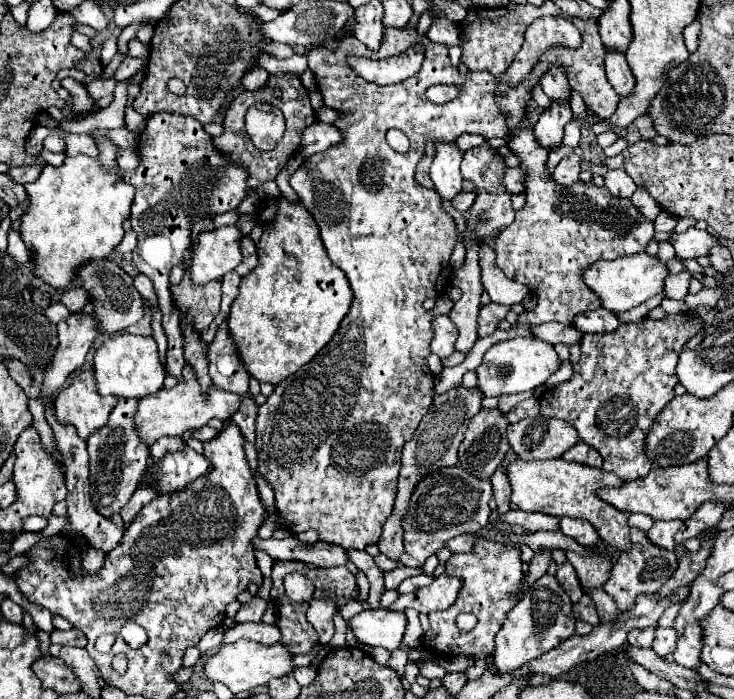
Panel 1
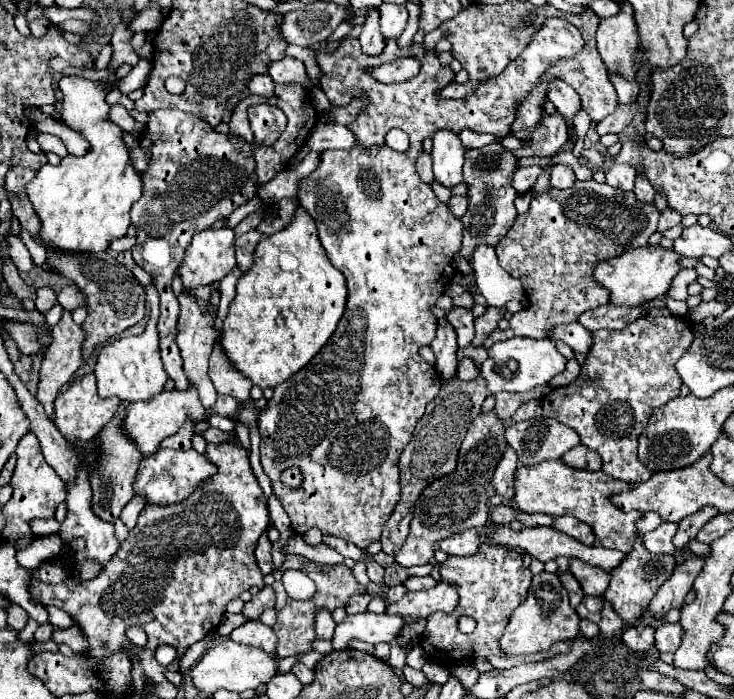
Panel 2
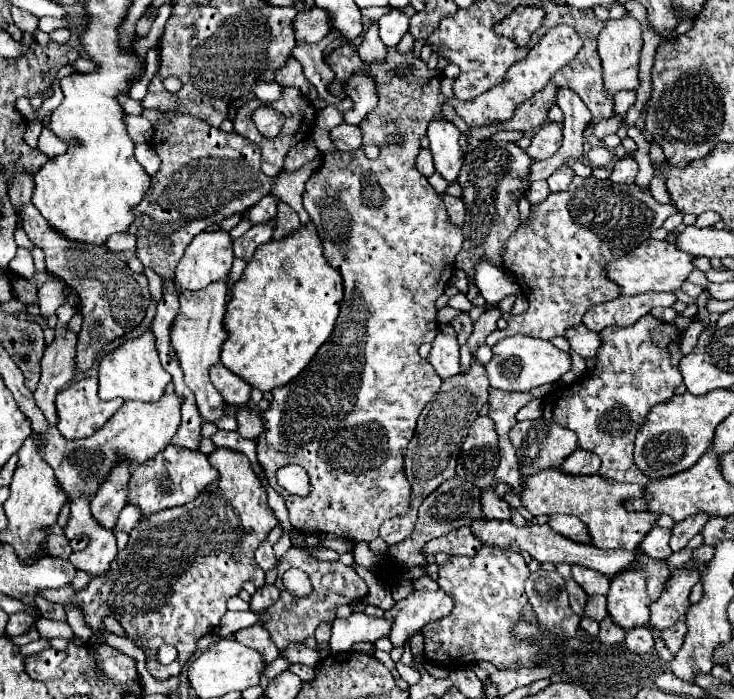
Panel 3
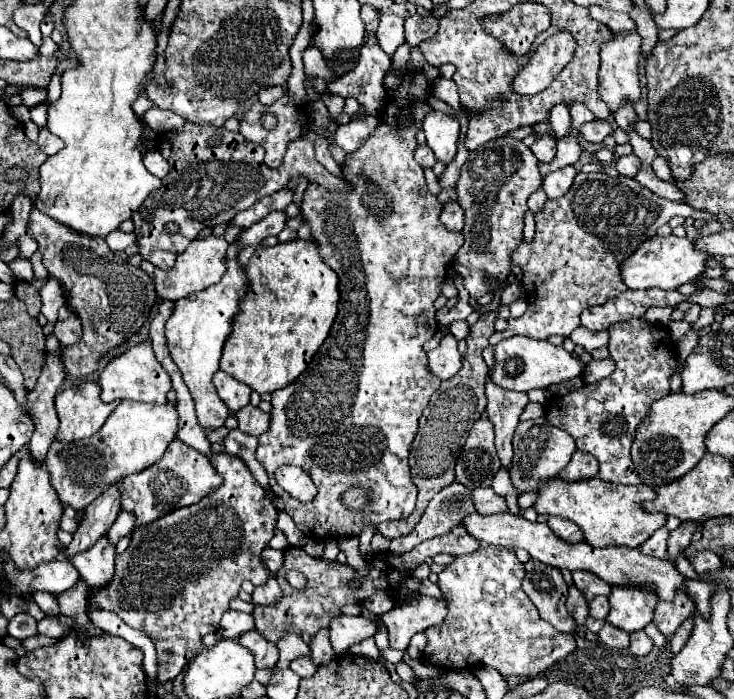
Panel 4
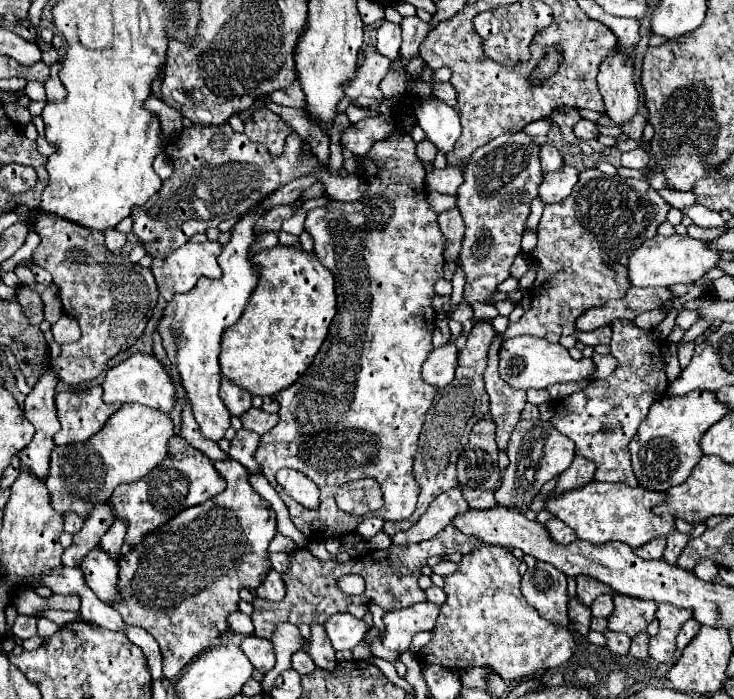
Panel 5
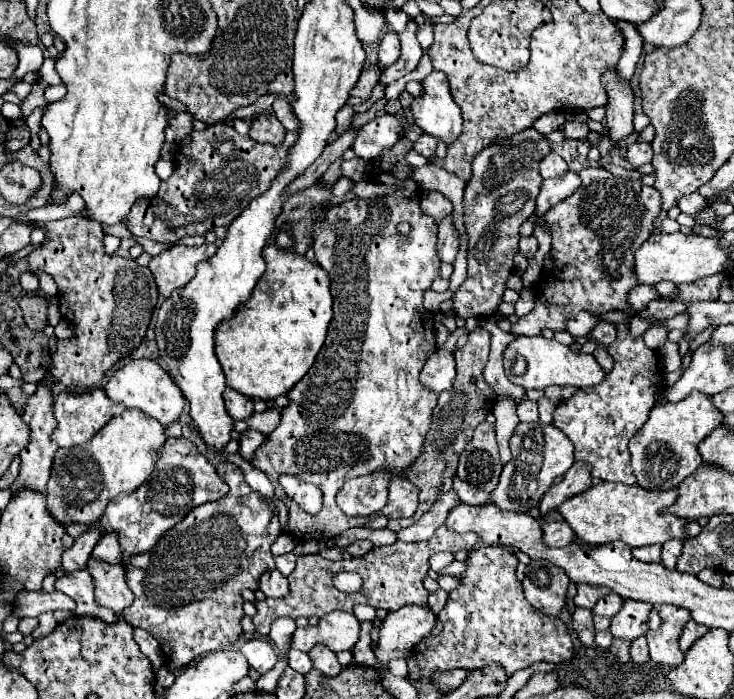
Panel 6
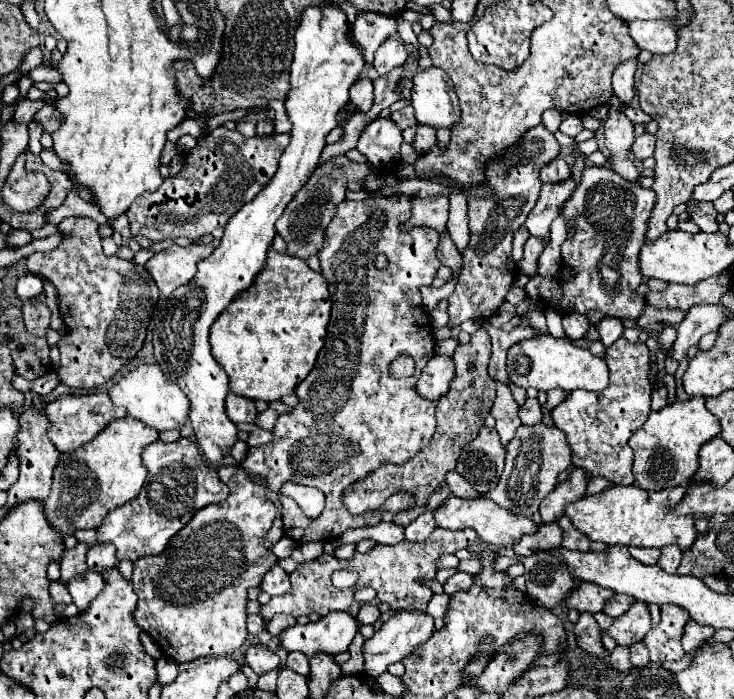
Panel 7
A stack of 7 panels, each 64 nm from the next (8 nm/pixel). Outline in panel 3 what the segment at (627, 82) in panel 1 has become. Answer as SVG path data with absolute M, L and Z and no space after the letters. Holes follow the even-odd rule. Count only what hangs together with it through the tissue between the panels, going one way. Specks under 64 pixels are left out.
M618 92L614 96L614 116L624 120L626 112L634 106L634 102L636 102L636 94L634 92Z

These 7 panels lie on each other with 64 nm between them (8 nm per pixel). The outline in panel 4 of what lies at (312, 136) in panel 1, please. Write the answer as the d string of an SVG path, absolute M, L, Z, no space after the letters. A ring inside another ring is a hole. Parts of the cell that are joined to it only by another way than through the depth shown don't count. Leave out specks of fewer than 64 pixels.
M366 116L350 124L344 124L336 130L336 142L342 150L354 152L366 144L366 140L380 128L380 124L382 120L378 116Z

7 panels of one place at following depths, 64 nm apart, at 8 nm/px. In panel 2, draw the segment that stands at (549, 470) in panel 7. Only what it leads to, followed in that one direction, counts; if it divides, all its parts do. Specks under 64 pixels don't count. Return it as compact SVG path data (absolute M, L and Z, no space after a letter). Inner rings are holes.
M532 418L506 426L506 440L518 454L518 466L532 468L542 460L558 460L580 444L580 436L548 418Z

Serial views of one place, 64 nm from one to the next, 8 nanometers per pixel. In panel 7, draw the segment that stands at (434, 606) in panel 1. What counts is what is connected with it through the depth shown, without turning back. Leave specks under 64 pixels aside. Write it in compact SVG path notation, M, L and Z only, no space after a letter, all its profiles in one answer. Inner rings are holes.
M396 612L392 618L388 618L380 630L386 630L384 632L376 632L372 638L368 638L362 646L362 656L364 656L364 672L368 672L368 676L372 678L378 678L380 674L386 672L386 668L394 662L400 662L404 656L408 656L418 644L426 642L432 632L436 630L434 628L434 618L430 614L424 614L424 616L418 616L420 612Z

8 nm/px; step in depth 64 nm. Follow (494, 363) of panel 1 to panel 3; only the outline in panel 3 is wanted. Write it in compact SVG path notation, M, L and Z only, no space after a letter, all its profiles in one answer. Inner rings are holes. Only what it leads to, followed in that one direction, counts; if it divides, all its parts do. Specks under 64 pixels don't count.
M524 334L508 336L506 340L500 340L500 344L492 346L492 360L486 366L490 386L500 390L514 390L514 392L528 392L532 388L538 388L542 384L554 384L558 382L566 372L572 370L572 358L568 352L558 350L548 340L530 338Z

